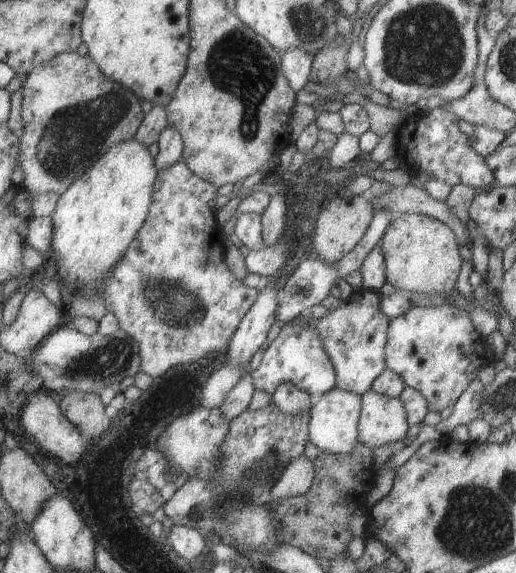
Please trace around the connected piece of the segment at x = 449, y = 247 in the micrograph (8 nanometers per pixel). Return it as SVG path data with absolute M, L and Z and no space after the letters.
M401 214L391 220L381 236L381 251L385 262L385 281L399 291L438 293L445 295L454 289L461 257L457 252L453 231L433 217L421 214Z

